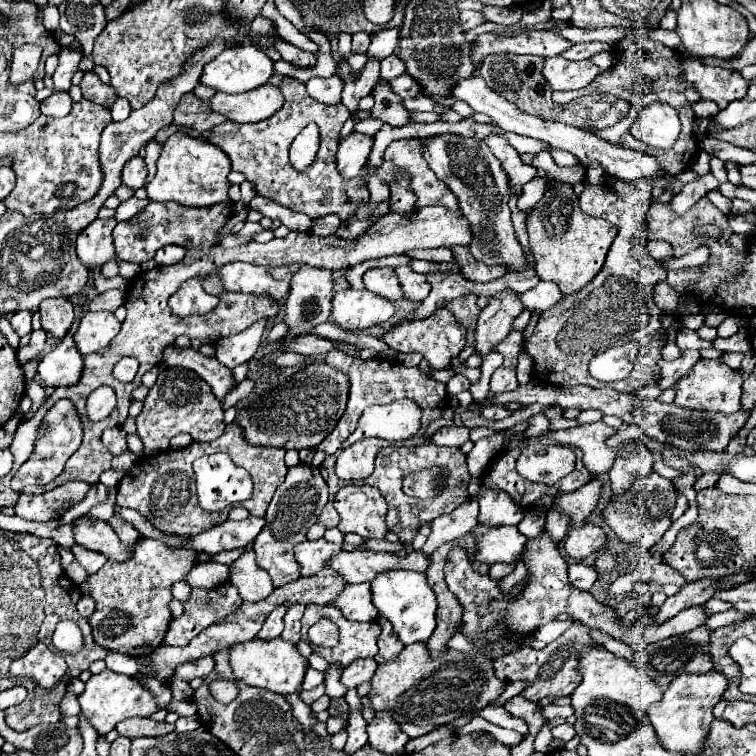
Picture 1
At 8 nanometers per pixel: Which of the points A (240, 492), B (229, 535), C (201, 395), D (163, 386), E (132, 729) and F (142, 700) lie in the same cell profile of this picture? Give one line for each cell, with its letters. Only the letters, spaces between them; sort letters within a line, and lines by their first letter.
A
B
C D
E
F

